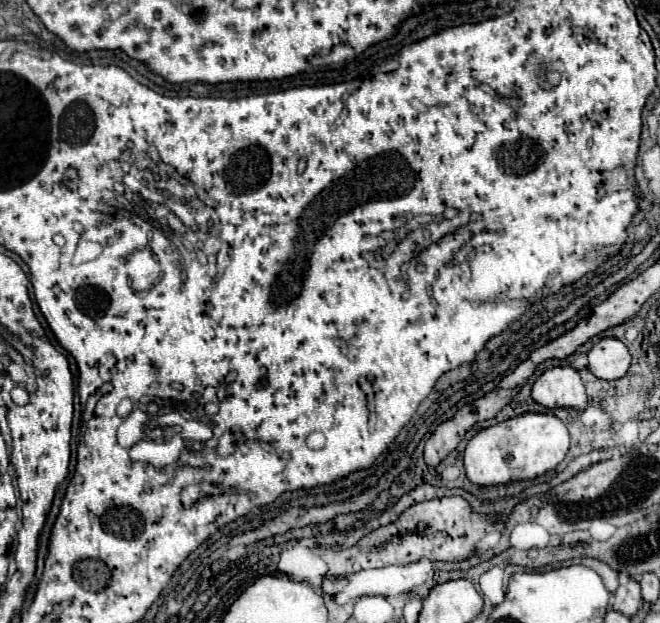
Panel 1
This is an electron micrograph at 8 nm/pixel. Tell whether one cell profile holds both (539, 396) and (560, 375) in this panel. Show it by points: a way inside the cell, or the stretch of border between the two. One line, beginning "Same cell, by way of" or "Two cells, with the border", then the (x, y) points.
Same cell, by way of (548, 383)

